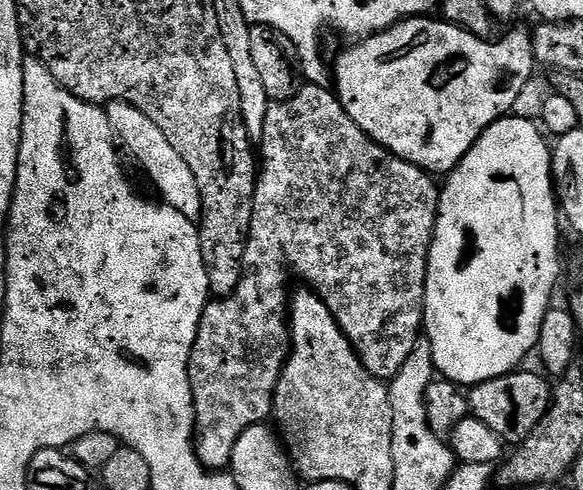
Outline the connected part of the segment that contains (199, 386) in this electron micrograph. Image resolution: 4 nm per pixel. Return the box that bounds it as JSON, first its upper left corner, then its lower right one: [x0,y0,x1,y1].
[189,83,440,473]

